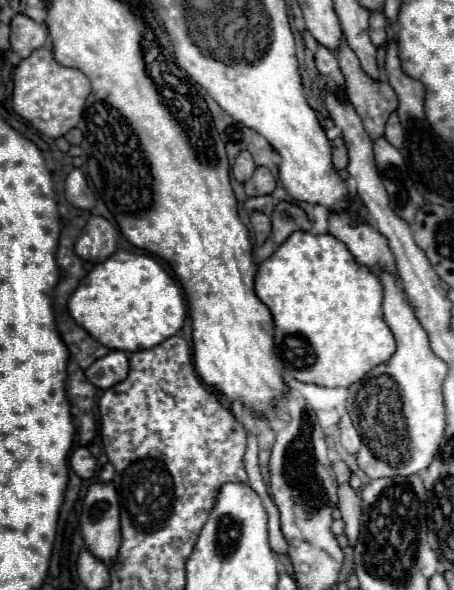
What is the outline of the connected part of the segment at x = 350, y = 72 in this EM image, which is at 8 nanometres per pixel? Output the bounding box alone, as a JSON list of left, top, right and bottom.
[337,40,399,140]

